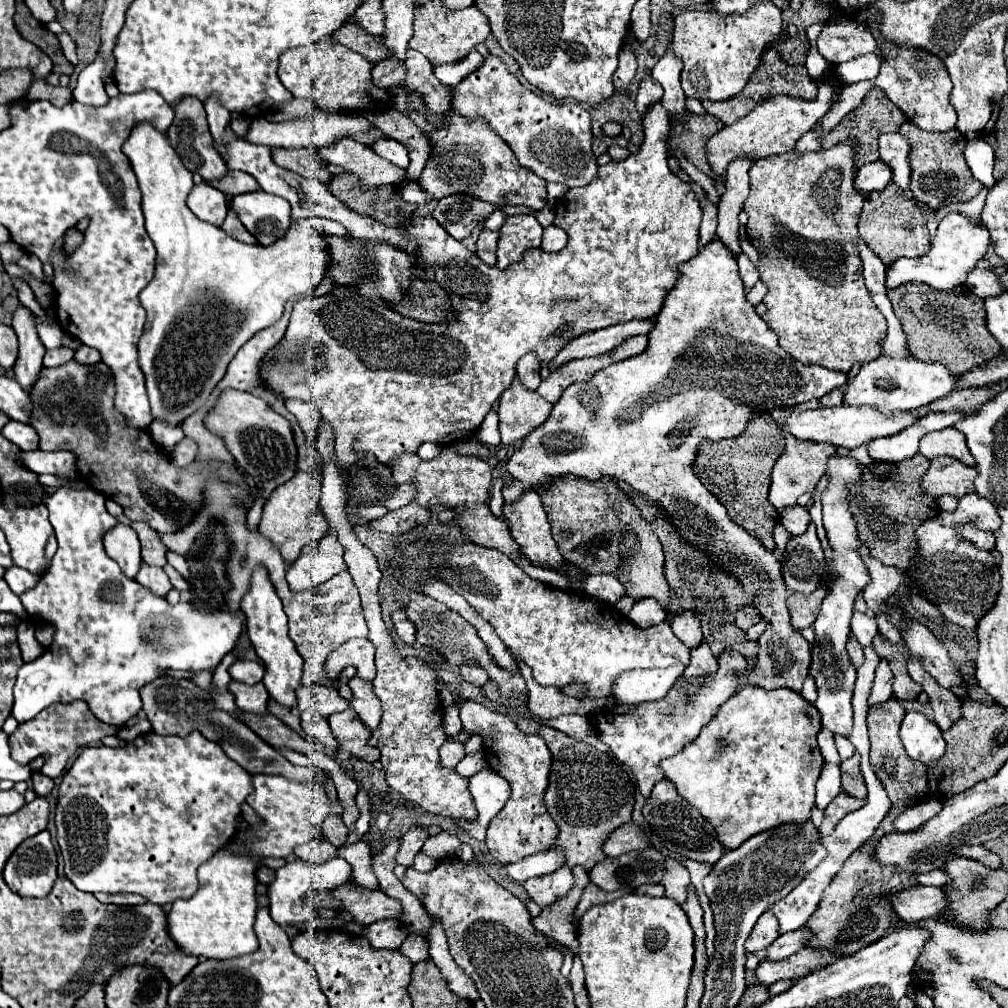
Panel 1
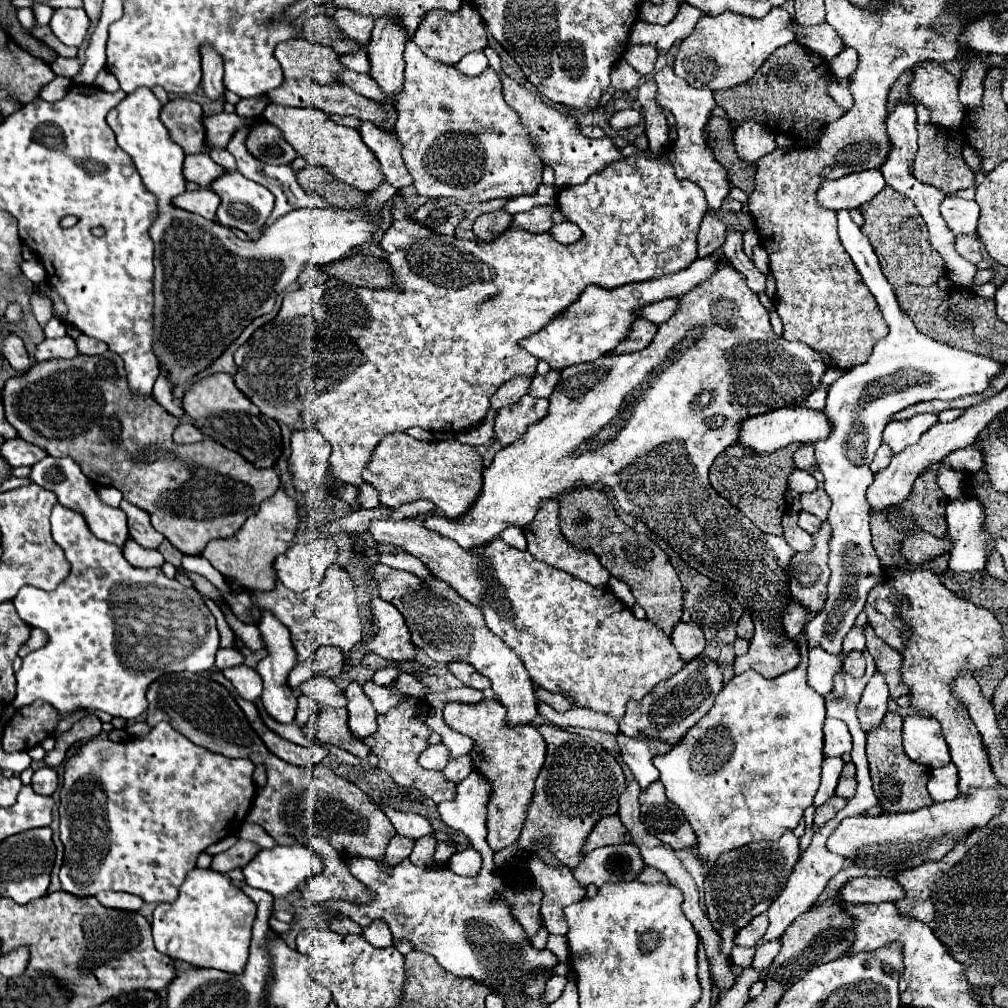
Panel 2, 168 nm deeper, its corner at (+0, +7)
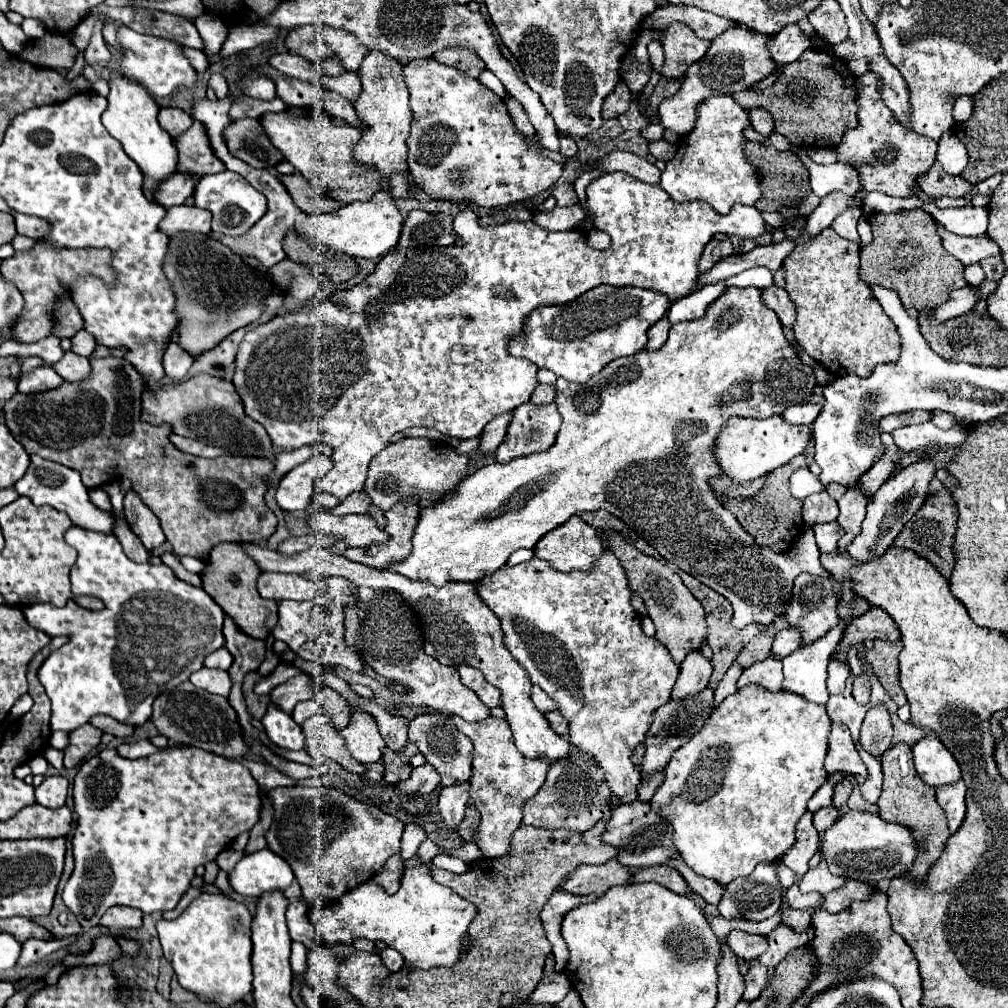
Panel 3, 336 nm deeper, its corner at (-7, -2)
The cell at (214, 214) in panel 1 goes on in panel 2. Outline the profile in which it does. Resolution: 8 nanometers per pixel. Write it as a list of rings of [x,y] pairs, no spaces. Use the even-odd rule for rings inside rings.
[[[198,189],[198,191],[186,191],[178,195],[176,199],[172,199],[172,205],[212,221],[216,217],[216,207],[220,205],[220,199],[210,189]]]

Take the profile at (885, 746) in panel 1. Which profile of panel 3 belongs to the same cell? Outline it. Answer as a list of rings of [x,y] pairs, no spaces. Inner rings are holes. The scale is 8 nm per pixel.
[[[899,742],[899,744],[891,746],[879,760],[881,760],[881,766],[883,766],[883,792],[877,800],[879,816],[887,822],[897,822],[897,824],[909,826],[913,830],[913,834],[919,840],[923,852],[919,854],[919,858],[915,860],[915,866],[905,876],[919,880],[933,866],[933,862],[941,856],[943,846],[945,846],[947,838],[951,836],[951,832],[947,828],[945,812],[935,802],[935,788],[925,784],[919,778],[919,774],[915,772],[913,754],[911,754],[911,748],[907,744]]]

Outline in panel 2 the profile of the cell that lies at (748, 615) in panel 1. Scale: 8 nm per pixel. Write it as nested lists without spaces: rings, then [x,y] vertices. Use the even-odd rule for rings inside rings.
[[[744,613],[742,619],[738,621],[738,637],[750,641],[752,635],[754,635],[754,623],[752,623],[752,617],[750,617],[748,613]]]

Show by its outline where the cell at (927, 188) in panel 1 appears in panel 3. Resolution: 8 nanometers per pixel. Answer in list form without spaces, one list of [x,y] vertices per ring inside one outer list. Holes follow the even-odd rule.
[[[935,160],[935,164],[923,176],[919,176],[917,184],[931,198],[941,198],[941,196],[965,198],[973,190],[971,182],[965,182],[963,176],[951,176],[951,174],[947,174],[937,160]]]

